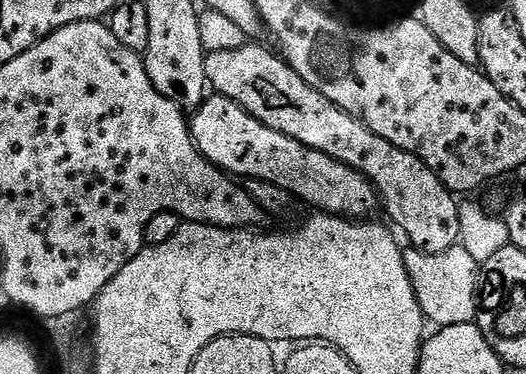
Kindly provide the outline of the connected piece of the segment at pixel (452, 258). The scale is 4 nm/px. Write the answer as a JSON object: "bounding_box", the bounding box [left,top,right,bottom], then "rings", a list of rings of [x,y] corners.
{"bounding_box":[404,244,480,327],"rings":[[[457,244],[440,254],[426,254],[410,248],[404,252],[404,265],[425,319],[435,327],[464,325],[475,321],[478,311],[480,264]]]}

